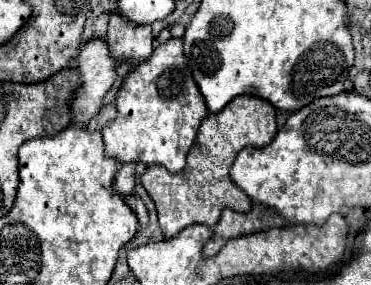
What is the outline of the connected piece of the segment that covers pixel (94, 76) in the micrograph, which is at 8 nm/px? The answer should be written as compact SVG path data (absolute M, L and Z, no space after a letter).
M89 38L77 56L83 86L73 100L73 124L87 124L99 110L103 96L117 78L117 62L109 52L105 38Z

